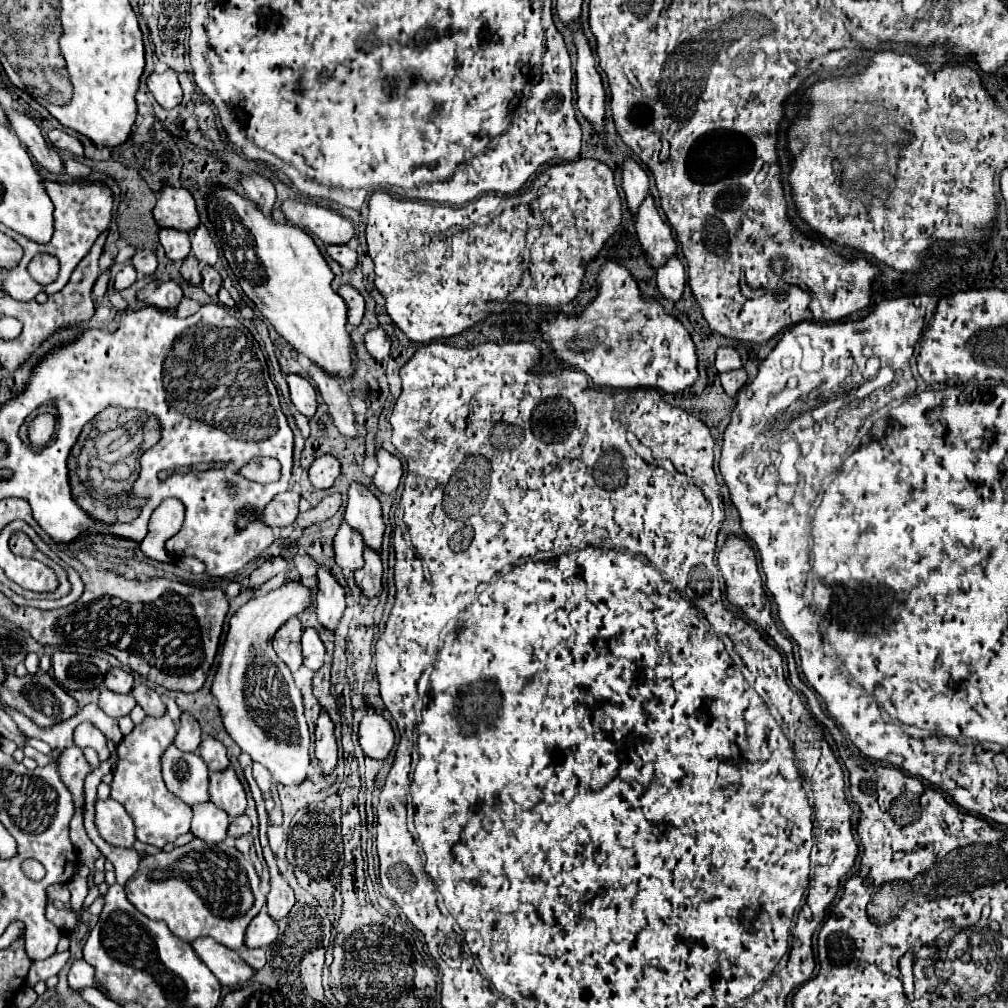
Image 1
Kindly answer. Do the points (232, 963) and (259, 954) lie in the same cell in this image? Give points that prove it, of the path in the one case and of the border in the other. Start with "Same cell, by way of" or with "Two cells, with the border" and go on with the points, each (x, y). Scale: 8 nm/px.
Two cells, with the border (238, 950), (241, 959), (244, 959), (247, 962), (247, 965), (250, 965), (254, 970), (256, 970)

